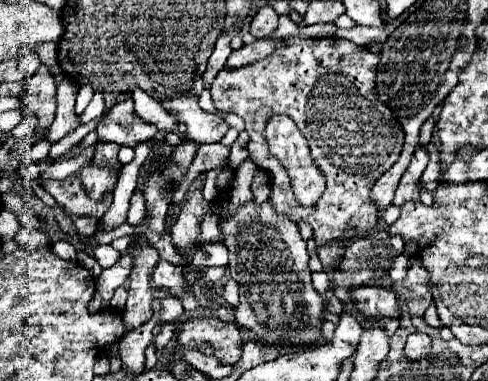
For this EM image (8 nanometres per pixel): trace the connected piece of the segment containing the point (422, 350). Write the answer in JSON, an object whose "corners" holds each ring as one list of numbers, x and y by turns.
{"corners":[[423,333,409,335,405,345,405,355,409,355,411,359,421,359,421,355,429,355,429,337]]}

